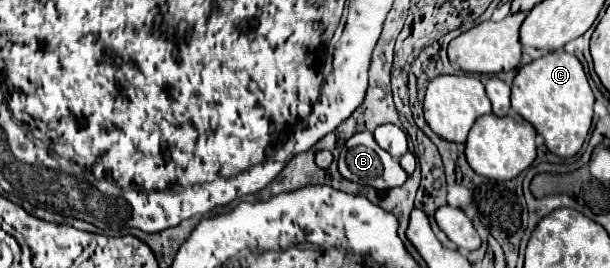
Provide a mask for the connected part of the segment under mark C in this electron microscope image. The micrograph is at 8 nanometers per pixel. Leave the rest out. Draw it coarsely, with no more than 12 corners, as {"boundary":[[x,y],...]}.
{"boundary":[[574,54],[514,78],[512,110],[568,158],[592,126],[594,94]]}

